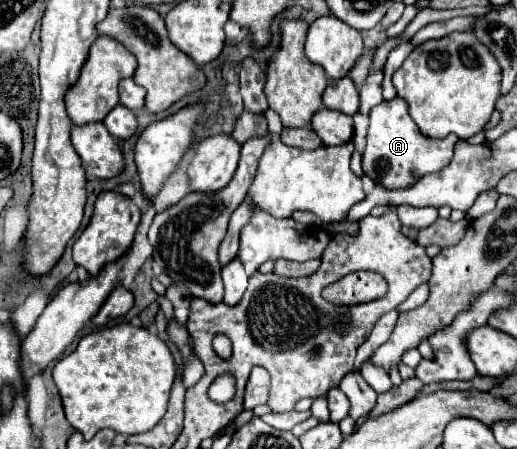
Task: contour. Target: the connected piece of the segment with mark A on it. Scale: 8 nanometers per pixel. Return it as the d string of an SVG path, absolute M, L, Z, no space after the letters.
M403 98L383 100L371 110L371 124L367 132L367 146L363 152L363 172L373 182L387 190L401 190L413 186L419 178L431 172L443 170L453 158L453 146L459 138L449 134L443 140L427 138L415 126L407 112L407 102Z

